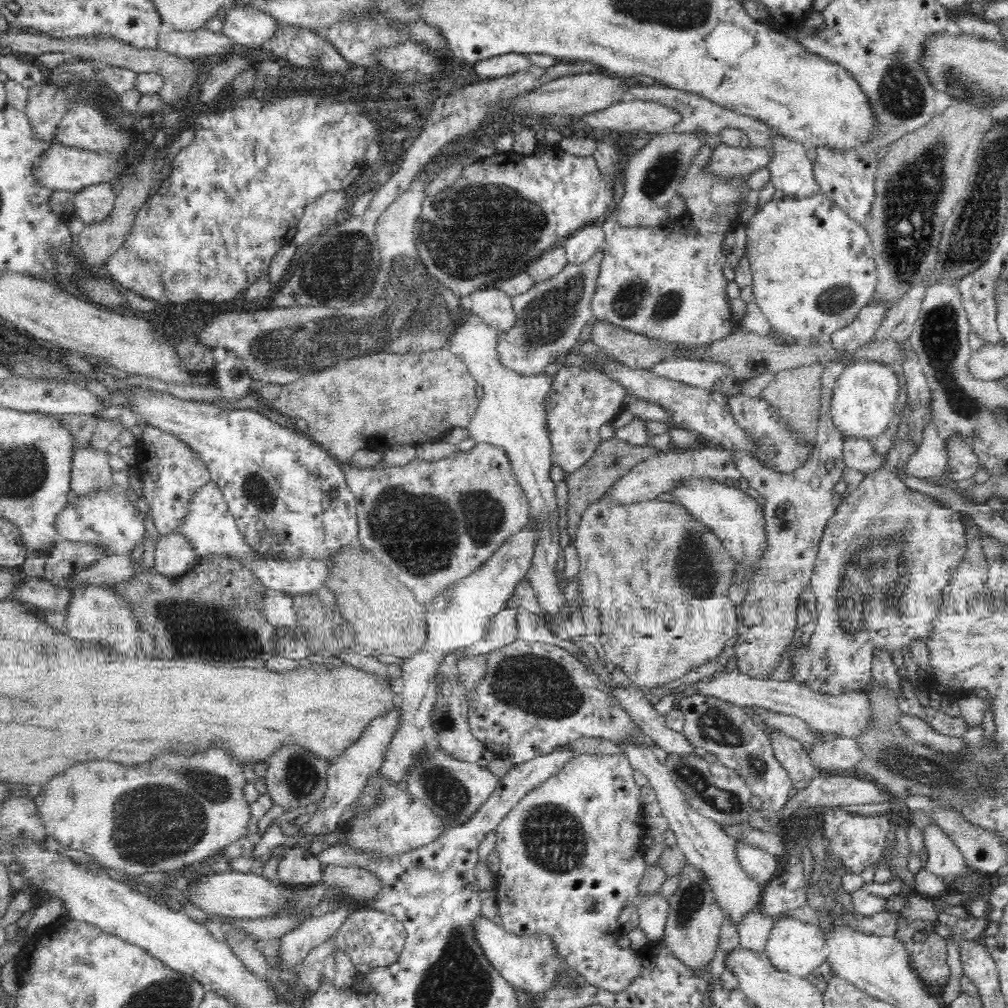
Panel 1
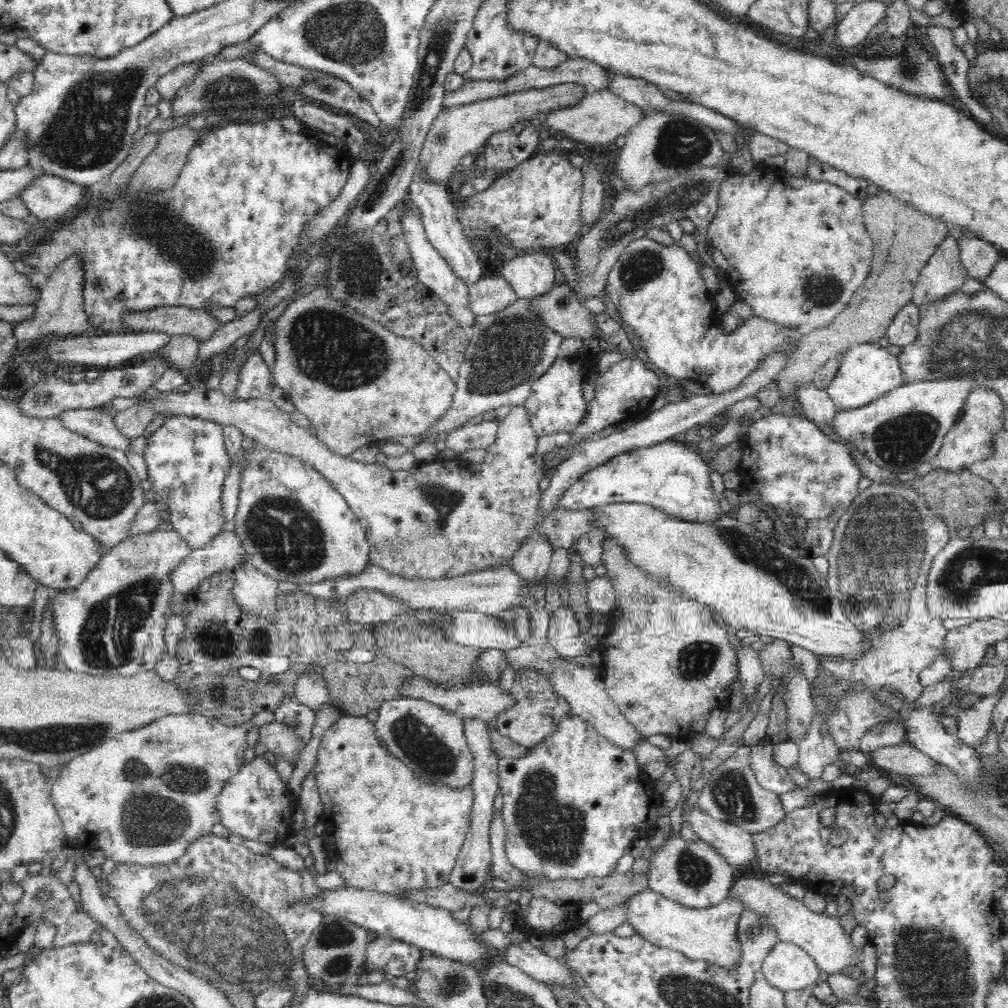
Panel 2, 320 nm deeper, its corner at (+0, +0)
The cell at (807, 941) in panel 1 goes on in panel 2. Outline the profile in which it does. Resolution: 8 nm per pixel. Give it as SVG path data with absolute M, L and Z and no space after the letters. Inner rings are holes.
M792 942L775 944L761 966L766 980L776 988L802 990L816 983L820 969L810 953Z

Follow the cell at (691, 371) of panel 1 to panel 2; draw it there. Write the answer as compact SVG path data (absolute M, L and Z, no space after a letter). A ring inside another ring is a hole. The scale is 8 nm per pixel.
M646 236L633 240L622 251L608 275L605 293L616 306L622 320L634 328L636 336L640 336L646 356L653 362L656 370L662 370L668 378L687 378L706 384L711 392L716 394L738 388L768 356L776 352L780 355L794 352L803 336L798 328L785 327L756 315L746 319L734 332L724 334L722 327L714 324L712 296L700 275L698 263L681 244L665 246Z

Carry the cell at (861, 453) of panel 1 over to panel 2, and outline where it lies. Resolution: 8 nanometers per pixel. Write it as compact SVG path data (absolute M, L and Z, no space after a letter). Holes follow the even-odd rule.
M806 384L798 392L798 400L803 406L806 416L816 424L826 424L834 429L838 416L838 407L832 401L827 389L821 389L814 384Z

